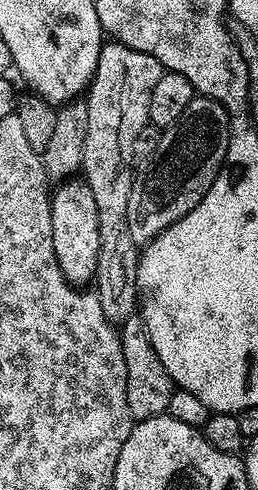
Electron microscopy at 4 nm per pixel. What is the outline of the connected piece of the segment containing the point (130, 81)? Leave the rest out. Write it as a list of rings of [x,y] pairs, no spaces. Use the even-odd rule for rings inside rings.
[[[113,39],[101,46],[99,63],[84,98],[87,105],[87,137],[80,172],[91,187],[95,211],[99,211],[99,263],[95,292],[103,306],[103,315],[107,315],[109,322],[118,327],[139,309],[139,253],[127,227],[127,199],[131,199],[131,187],[135,180],[135,139],[139,131],[149,124],[151,90],[155,88],[155,83],[159,83],[162,72],[162,65],[151,55]]]

